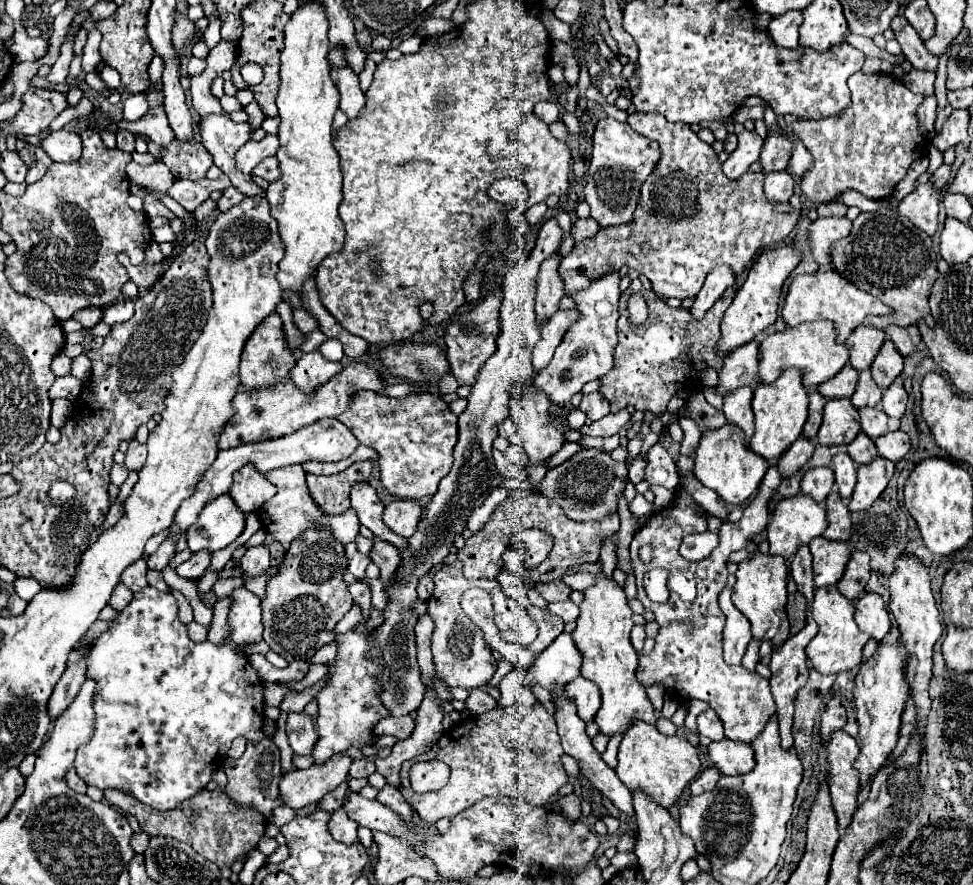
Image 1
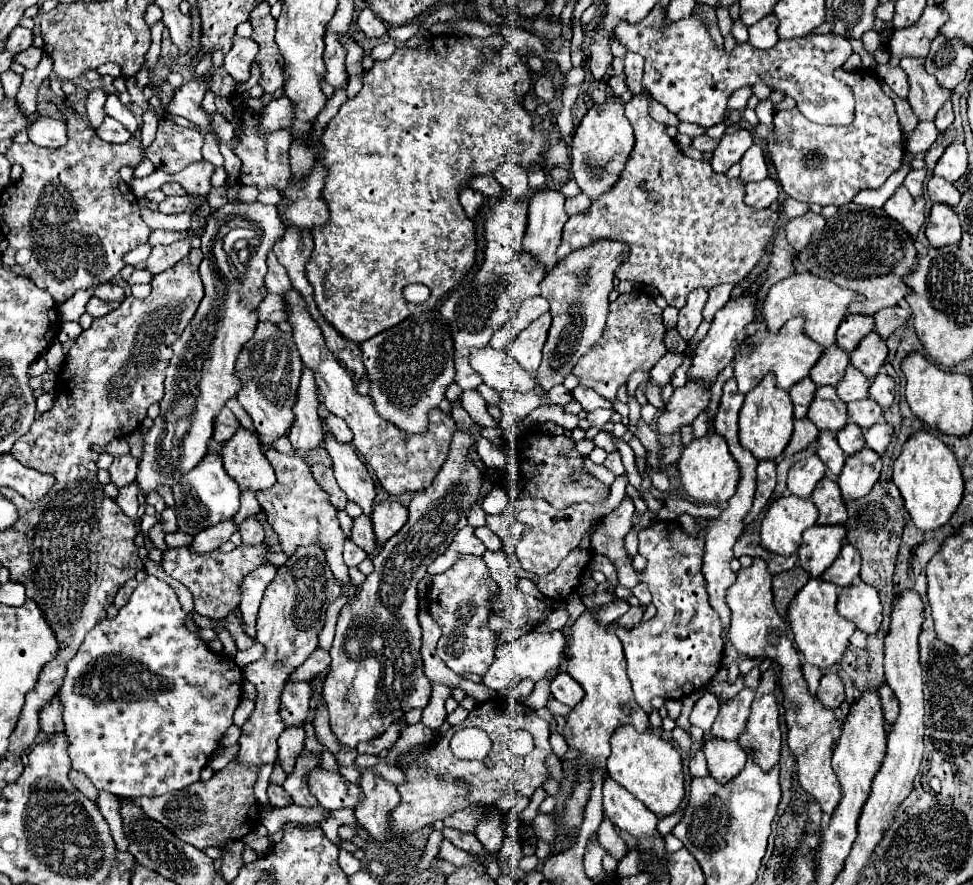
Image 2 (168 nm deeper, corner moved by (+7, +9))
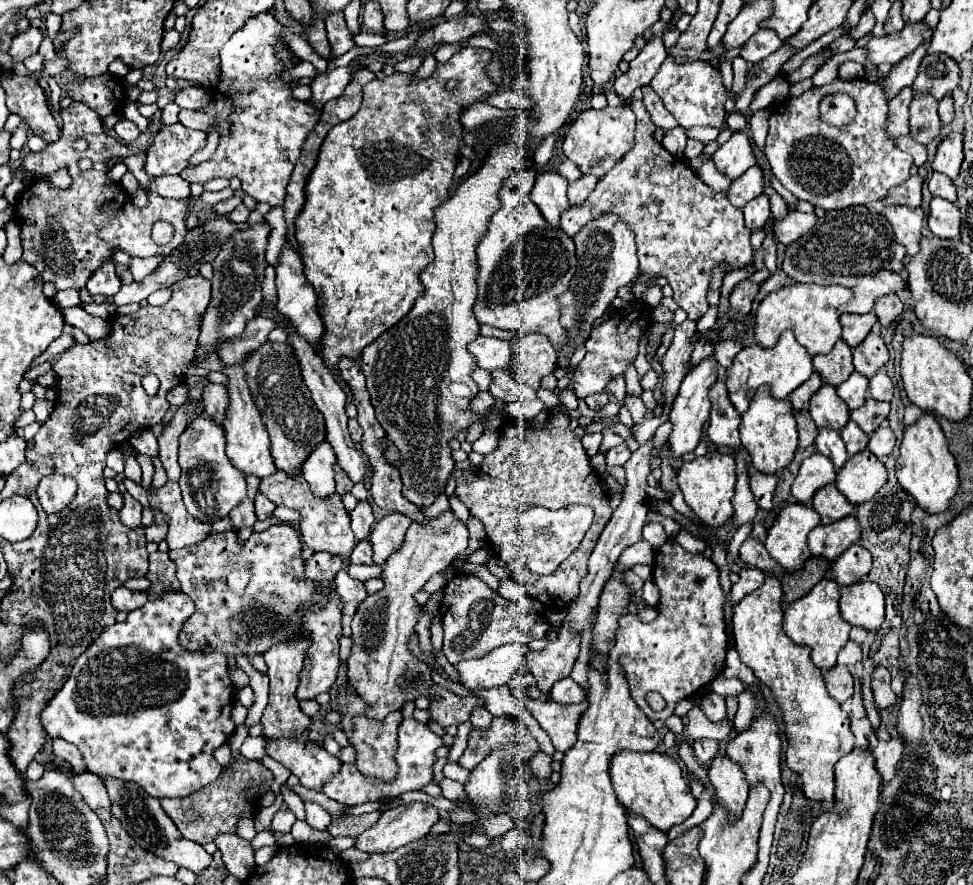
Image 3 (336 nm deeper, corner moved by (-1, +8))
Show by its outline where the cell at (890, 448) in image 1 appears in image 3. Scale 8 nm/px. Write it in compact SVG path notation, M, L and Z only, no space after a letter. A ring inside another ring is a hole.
M881 424L881 426L873 432L873 436L869 438L869 450L871 450L873 454L877 454L879 460L885 460L885 458L893 452L895 440L897 440L897 438L895 438L893 430L891 430L887 424Z

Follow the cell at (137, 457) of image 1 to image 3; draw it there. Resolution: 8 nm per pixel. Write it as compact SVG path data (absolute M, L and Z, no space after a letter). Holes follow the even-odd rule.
M123 492L123 508L121 508L121 520L125 526L129 528L137 528L141 526L141 504L135 502L135 498L129 494L129 492Z

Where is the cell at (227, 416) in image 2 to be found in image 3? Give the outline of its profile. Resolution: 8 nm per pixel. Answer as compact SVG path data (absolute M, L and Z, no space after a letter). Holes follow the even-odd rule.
M209 384L207 392L203 394L205 398L205 414L219 426L223 426L227 418L227 408L229 408L229 396L227 388L221 384Z

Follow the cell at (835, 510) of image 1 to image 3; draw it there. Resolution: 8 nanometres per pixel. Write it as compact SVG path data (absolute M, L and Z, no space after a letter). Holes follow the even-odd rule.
M827 484L817 490L813 498L813 508L821 516L821 524L833 524L845 516L855 514L855 506L847 502L847 498L837 490L835 484Z

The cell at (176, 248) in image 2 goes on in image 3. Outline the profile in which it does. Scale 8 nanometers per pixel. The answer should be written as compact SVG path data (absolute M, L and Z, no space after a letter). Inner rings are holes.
M241 203L235 210L227 214L226 217L240 226L245 226L249 214L250 211L243 203Z

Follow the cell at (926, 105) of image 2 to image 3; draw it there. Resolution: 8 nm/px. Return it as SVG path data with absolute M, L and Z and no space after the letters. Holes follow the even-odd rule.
M921 94L913 98L909 106L909 112L911 112L909 134L921 144L929 144L933 138L939 136L941 120L939 120L937 106L939 106L939 100L933 98L931 94Z

